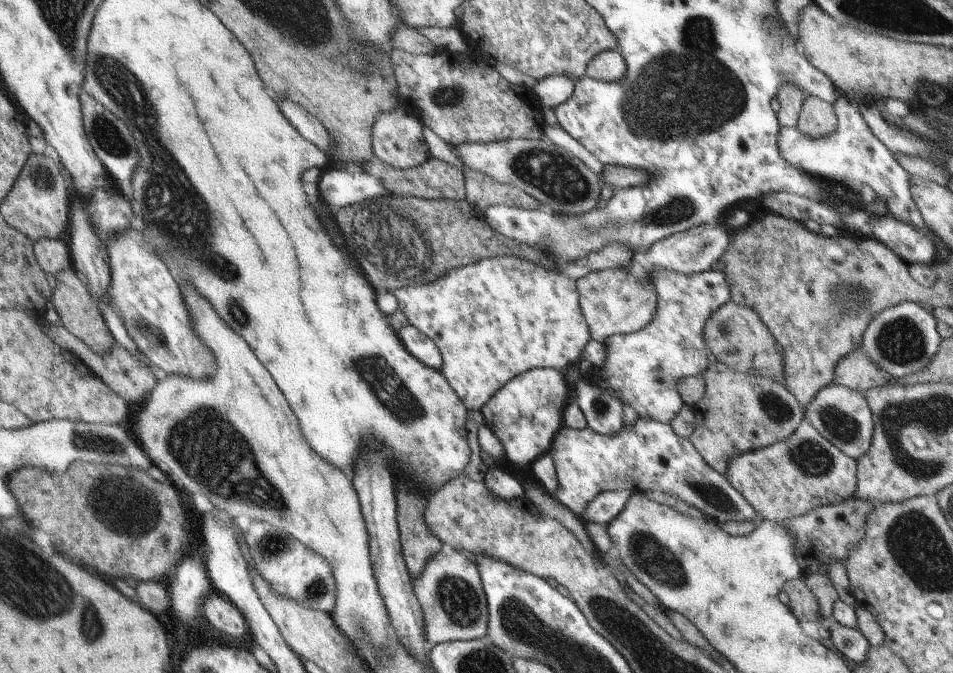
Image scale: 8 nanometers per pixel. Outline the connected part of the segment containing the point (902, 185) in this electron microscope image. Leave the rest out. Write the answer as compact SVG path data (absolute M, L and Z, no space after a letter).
M841 94L832 104L838 118L838 126L837 131L825 139L811 139L794 127L781 127L777 144L785 161L811 177L844 181L851 187L868 185L875 194L884 198L888 214L896 220L912 225L926 238L929 238L930 230L910 192L909 172L906 172L901 164L898 164L894 154L870 130L859 111L859 105L850 103L844 94Z

